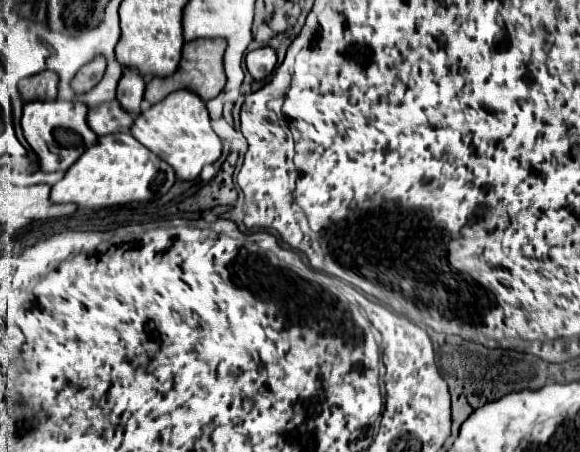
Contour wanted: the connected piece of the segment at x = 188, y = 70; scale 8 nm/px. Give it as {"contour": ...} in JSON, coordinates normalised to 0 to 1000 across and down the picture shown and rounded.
{"contour":[[[347,84],[347,88],[319,93],[305,159],[295,164],[295,168],[284,168],[284,173],[260,173],[253,181],[253,195],[250,195],[250,221],[257,230],[271,230],[288,208],[295,208],[302,199],[312,199],[312,195],[336,204],[343,217],[350,217],[350,226],[371,217],[384,199],[384,190],[388,190],[388,159],[384,159],[384,115],[388,115],[388,102],[391,102],[388,88],[381,88],[381,84],[367,84],[367,88]]]}

